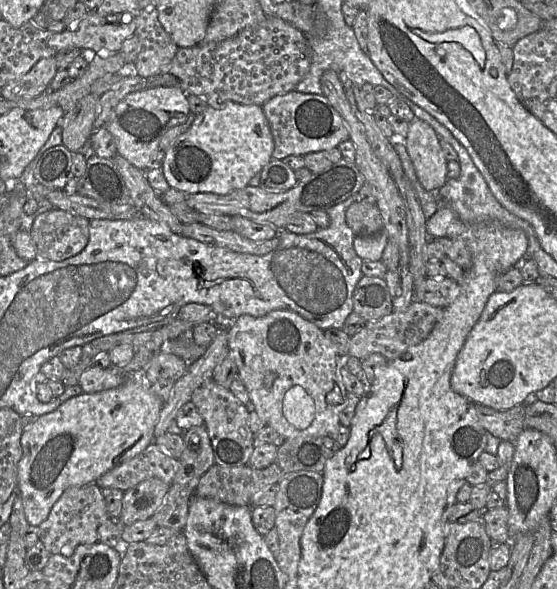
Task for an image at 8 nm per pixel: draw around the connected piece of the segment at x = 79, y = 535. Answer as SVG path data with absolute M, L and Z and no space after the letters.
M96 483L67 488L54 503L48 517L38 526L39 540L51 554L60 554L64 547L99 542L98 528L109 517L102 489Z

